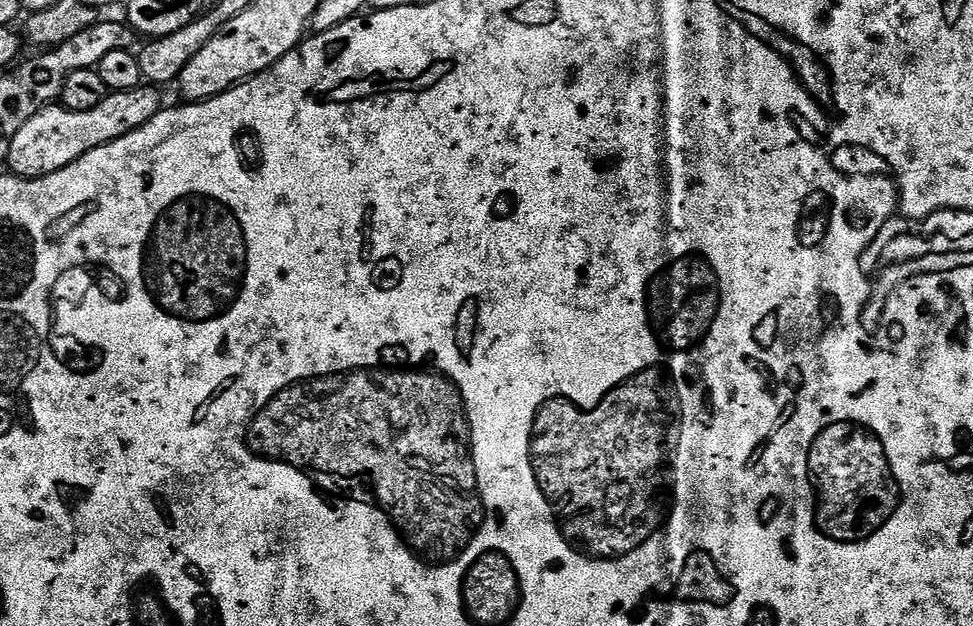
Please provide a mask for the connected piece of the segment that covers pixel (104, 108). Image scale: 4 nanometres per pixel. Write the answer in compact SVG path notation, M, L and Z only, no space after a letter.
M141 86L125 92L109 91L106 99L98 102L94 110L72 112L63 106L43 108L30 118L30 122L26 122L26 126L22 126L22 130L18 130L18 134L14 134L14 142L10 142L7 171L13 176L33 180L70 166L70 162L82 158L82 154L114 142L138 130L138 126L146 126L150 118L162 111L160 92L161 89L156 86Z

